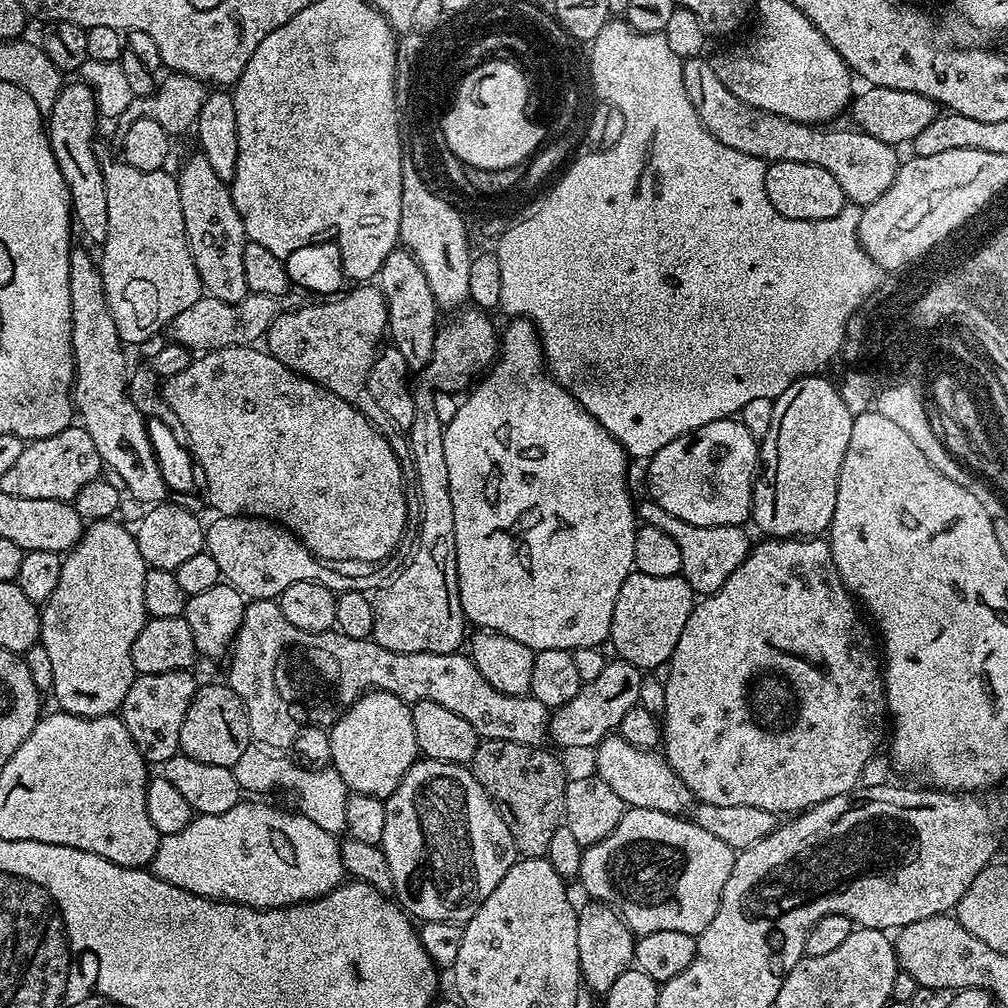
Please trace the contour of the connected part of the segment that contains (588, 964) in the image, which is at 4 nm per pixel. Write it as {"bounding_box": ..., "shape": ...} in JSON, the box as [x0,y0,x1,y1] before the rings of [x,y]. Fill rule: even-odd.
{"bounding_box":[576,902,637,994],"shape":[[[588,902],[592,904],[580,904],[576,917],[578,918],[578,958],[580,959],[580,975],[583,983],[588,984],[594,991],[600,994],[607,994],[610,986],[614,986],[614,981],[618,979],[618,974],[622,974],[627,968],[633,967],[632,955],[636,949],[637,937],[633,934],[628,925],[624,923],[619,912],[611,903],[596,904],[600,902]]]}

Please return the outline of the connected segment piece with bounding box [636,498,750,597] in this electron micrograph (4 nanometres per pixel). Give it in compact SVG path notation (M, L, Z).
M644 498L636 504L636 515L643 523L658 526L658 530L666 530L674 542L678 542L678 550L682 550L682 566L680 567L684 581L692 587L693 593L701 597L710 595L714 590L742 566L748 556L750 543L743 527L734 526L690 526L690 522L682 522L682 518L674 518L674 514L666 514L662 506L655 504L650 498Z

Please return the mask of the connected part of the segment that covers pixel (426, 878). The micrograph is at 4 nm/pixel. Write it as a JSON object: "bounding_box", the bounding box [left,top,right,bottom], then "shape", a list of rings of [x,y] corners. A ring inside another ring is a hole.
{"bounding_box":[381,759,518,922],"shape":[[[417,759],[406,770],[402,782],[384,800],[386,826],[382,830],[381,850],[390,865],[394,899],[409,917],[417,921],[450,920],[467,922],[490,898],[494,886],[506,878],[506,870],[514,866],[518,853],[514,838],[502,822],[502,814],[496,803],[482,790],[478,778],[474,778],[471,767],[437,760]]]}

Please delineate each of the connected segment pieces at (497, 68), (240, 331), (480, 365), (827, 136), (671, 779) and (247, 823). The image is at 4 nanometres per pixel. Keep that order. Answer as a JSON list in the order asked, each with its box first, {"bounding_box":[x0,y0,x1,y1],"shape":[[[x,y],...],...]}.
[{"bounding_box":[443,60,542,170],"shape":[[[487,60],[478,65],[477,71],[471,71],[467,80],[462,82],[460,100],[443,113],[446,118],[444,128],[448,143],[454,152],[460,152],[460,161],[482,170],[506,170],[523,165],[542,144],[542,132],[532,128],[529,120],[524,120],[524,79],[509,64],[490,64]]]},{"bounding_box":[170,293,282,354],"shape":[[[251,293],[242,302],[222,302],[207,294],[201,296],[194,306],[182,310],[170,325],[171,339],[196,354],[215,352],[218,348],[246,348],[263,341],[268,328],[282,311],[281,301],[275,296]]]},{"bounding_box":[422,306,501,393],"shape":[[[468,306],[457,311],[455,316],[456,320],[448,320],[445,324],[443,321],[437,327],[434,354],[430,354],[430,362],[422,373],[423,379],[428,379],[436,392],[463,393],[473,381],[483,377],[492,367],[500,351],[501,337],[498,335],[498,328],[496,332],[492,325],[492,320],[488,317],[491,315],[487,311]]]},{"bounding_box":[682,55,902,206],"shape":[[[699,55],[684,60],[682,82],[702,126],[706,126],[722,146],[731,146],[741,154],[750,154],[765,162],[810,162],[814,166],[822,166],[822,170],[834,174],[845,197],[861,206],[873,204],[886,194],[886,190],[890,190],[902,163],[901,157],[896,157],[897,149],[893,145],[878,142],[878,138],[852,126],[832,128],[836,126],[803,124],[751,108],[726,90],[722,78],[714,74],[712,60],[704,59]]]},{"bounding_box":[594,734,693,815],"shape":[[[613,734],[596,745],[594,755],[596,755],[595,775],[606,782],[627,807],[683,815],[693,805],[692,792],[678,778],[678,774],[674,774],[668,759],[659,751],[630,746],[626,738]]]},{"bounding_box":[150,799,346,908],"shape":[[[241,799],[239,804],[230,806],[230,810],[226,810],[226,814],[197,815],[190,822],[190,826],[186,826],[186,830],[178,830],[178,834],[161,836],[160,845],[150,865],[150,871],[158,878],[162,878],[190,894],[208,896],[212,900],[228,900],[231,904],[245,904],[251,908],[285,908],[291,904],[302,904],[305,900],[317,900],[318,897],[325,896],[327,892],[333,892],[336,887],[345,883],[346,873],[340,861],[340,840],[333,833],[322,830],[322,826],[317,826],[315,822],[310,822],[310,818],[306,818],[299,810],[283,812],[282,809],[275,808],[272,804],[263,804],[260,800],[263,799]]]}]

